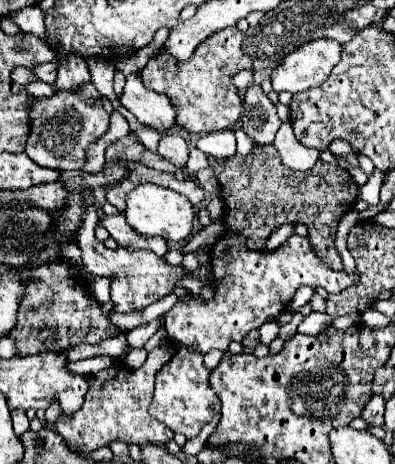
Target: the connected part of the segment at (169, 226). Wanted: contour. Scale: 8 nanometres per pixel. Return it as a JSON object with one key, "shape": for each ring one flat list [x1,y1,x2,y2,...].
{"shape":[[145,183,135,187,127,195,127,209,125,209,127,223,141,235,159,235,165,237,167,241,183,241,191,229,193,229,193,219,195,219,195,209,187,201,187,197,169,191,165,187,157,187,153,183]]}

